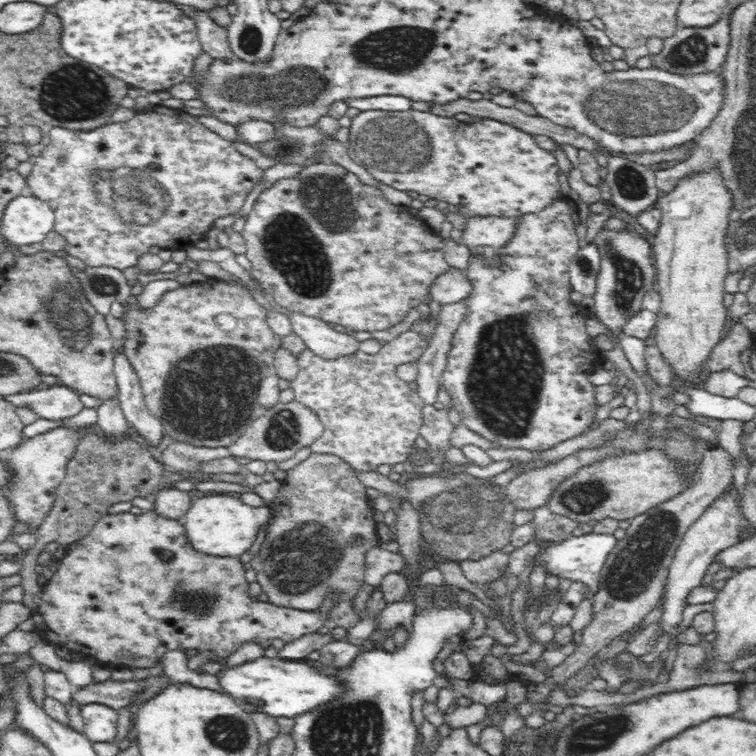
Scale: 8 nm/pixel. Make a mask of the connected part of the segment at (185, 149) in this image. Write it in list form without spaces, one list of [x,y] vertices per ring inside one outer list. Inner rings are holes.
[[[161,105],[150,106],[145,111],[136,113],[132,119],[126,122],[110,123],[94,128],[94,130],[70,130],[54,124],[50,127],[47,137],[48,144],[41,149],[38,157],[29,158],[33,169],[27,176],[27,192],[48,203],[49,207],[53,209],[55,216],[53,230],[66,239],[66,244],[62,248],[66,254],[79,258],[91,267],[106,264],[112,268],[124,270],[128,266],[137,264],[138,256],[148,253],[150,246],[172,250],[176,249],[176,246],[192,246],[190,242],[202,240],[204,234],[211,229],[210,226],[216,218],[222,218],[228,214],[238,214],[246,196],[254,188],[256,180],[262,176],[262,170],[256,166],[256,163],[252,162],[252,159],[246,158],[238,150],[235,150],[230,145],[230,141],[202,125],[196,117],[182,109],[174,110]]]

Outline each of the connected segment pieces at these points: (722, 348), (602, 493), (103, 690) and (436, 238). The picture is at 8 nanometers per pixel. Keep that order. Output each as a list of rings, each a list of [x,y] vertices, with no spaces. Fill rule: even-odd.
[[[739,323],[733,324],[729,329],[728,336],[712,349],[704,367],[705,375],[728,369],[740,378],[746,378],[743,364],[740,362],[740,352],[752,346],[752,334]]]
[[[661,449],[622,452],[622,455],[606,456],[584,465],[578,472],[566,477],[556,486],[546,505],[554,514],[580,523],[593,523],[602,518],[626,520],[678,496],[699,475],[698,465],[685,459],[671,458]]]
[[[164,672],[148,678],[132,678],[130,680],[106,679],[92,682],[88,686],[76,688],[70,698],[70,705],[75,702],[78,706],[98,703],[105,704],[114,710],[129,708],[134,714],[136,708],[152,697],[161,693],[173,681]]]
[[[331,161],[312,162],[312,164],[304,166],[294,176],[278,179],[270,187],[262,190],[245,220],[240,235],[245,240],[245,245],[248,248],[245,255],[252,263],[249,270],[250,274],[258,280],[263,290],[272,296],[276,304],[291,312],[312,316],[326,323],[334,323],[334,325],[350,328],[355,332],[371,333],[393,328],[402,323],[410,310],[417,308],[422,302],[425,305],[430,302],[429,288],[431,284],[451,267],[445,261],[445,241],[440,234],[428,232],[428,226],[424,226],[424,222],[420,218],[416,218],[406,211],[406,207],[388,202],[380,189],[364,184],[354,173]]]

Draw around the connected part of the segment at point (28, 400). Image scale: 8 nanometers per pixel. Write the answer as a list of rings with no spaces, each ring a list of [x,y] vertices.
[[[54,385],[22,391],[6,399],[16,407],[30,408],[38,418],[64,420],[64,418],[76,416],[83,409],[78,395],[78,392],[65,385]]]

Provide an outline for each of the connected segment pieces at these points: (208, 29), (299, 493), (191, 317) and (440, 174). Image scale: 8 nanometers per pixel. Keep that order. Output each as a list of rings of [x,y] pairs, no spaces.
[[[179,5],[179,7],[195,20],[202,51],[213,59],[228,60],[233,56],[227,37],[227,29],[216,25],[208,17],[206,11],[194,10],[190,5]]]
[[[312,453],[287,471],[278,496],[271,502],[272,518],[268,521],[261,551],[249,561],[251,568],[256,571],[258,584],[268,594],[272,604],[314,611],[336,593],[338,600],[332,604],[329,618],[345,629],[358,624],[358,615],[350,607],[350,600],[365,583],[365,553],[374,546],[382,545],[382,528],[378,528],[378,520],[374,520],[375,508],[370,506],[366,488],[359,479],[359,471],[343,462],[339,456]]]
[[[237,277],[234,280],[208,278],[192,284],[180,284],[177,288],[166,291],[153,308],[144,309],[133,305],[132,308],[127,309],[126,317],[122,318],[126,334],[121,340],[121,345],[130,365],[134,367],[138,375],[145,406],[152,415],[160,419],[163,428],[173,441],[192,446],[229,448],[238,440],[238,437],[245,434],[245,428],[248,428],[250,422],[258,418],[260,408],[274,406],[274,355],[283,347],[283,341],[270,329],[267,322],[267,310],[258,304],[250,291],[248,286]]]
[[[366,110],[351,118],[348,140],[344,142],[354,159],[379,182],[396,190],[424,194],[437,201],[458,207],[466,217],[520,217],[540,212],[557,196],[560,188],[558,161],[551,151],[540,148],[533,135],[513,124],[490,118],[474,122],[458,121],[455,117],[438,116],[431,112]]]

